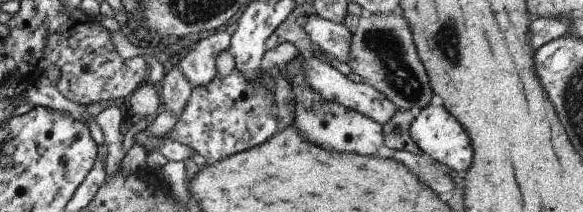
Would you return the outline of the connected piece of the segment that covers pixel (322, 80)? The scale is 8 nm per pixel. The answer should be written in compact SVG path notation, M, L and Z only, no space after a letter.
M304 55L300 59L300 67L302 68L302 75L306 76L306 85L311 91L317 93L320 99L337 103L347 110L355 111L375 121L379 126L385 124L397 111L393 103L388 101L381 93L378 93L372 86L349 81L347 77L329 66L327 62L316 59L314 56Z

